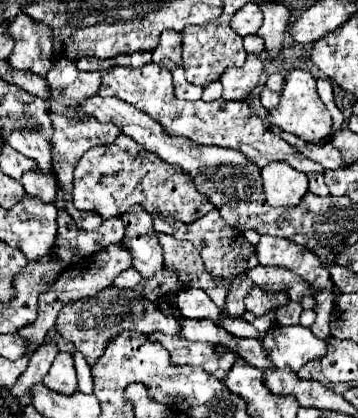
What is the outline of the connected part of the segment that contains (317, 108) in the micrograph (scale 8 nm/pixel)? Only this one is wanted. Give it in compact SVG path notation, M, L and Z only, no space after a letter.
M291 69L285 75L285 89L281 91L281 103L277 109L273 109L267 115L267 123L277 125L283 131L293 133L309 143L329 143L333 137L333 129L331 129L333 121L315 91L315 79L311 77L309 71L303 71L303 69Z

